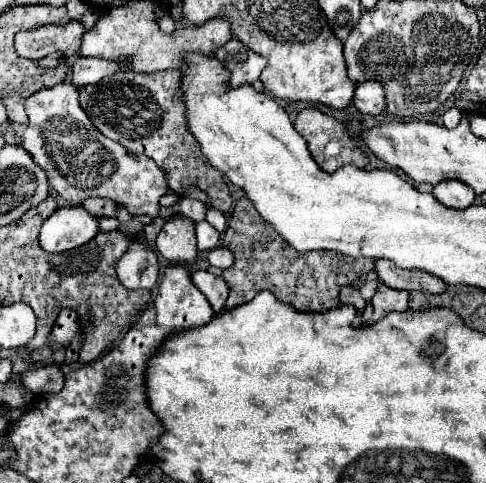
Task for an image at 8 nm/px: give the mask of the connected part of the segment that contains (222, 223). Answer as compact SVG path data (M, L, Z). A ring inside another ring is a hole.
M212 206L208 207L206 221L208 221L219 232L223 232L227 227L227 219L224 213Z

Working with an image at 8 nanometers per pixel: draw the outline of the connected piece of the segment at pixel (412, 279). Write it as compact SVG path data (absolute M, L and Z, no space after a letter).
M378 260L376 272L384 284L396 290L408 290L408 292L422 290L422 292L438 294L448 288L448 284L442 284L442 280L438 280L436 276L430 276L428 272L418 272L418 270L406 272L396 264L390 264L390 260Z

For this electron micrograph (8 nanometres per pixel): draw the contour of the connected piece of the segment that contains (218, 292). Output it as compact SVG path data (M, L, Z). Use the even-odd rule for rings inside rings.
M198 270L198 272L192 274L192 282L196 284L198 290L204 292L204 296L206 296L208 302L212 304L214 312L224 310L224 304L226 304L226 298L228 298L230 288L228 288L228 284L224 282L222 276L214 276L214 274L210 274L210 272Z

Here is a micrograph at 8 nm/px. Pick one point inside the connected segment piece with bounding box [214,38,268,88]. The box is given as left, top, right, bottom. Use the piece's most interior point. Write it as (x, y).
(245, 65)

